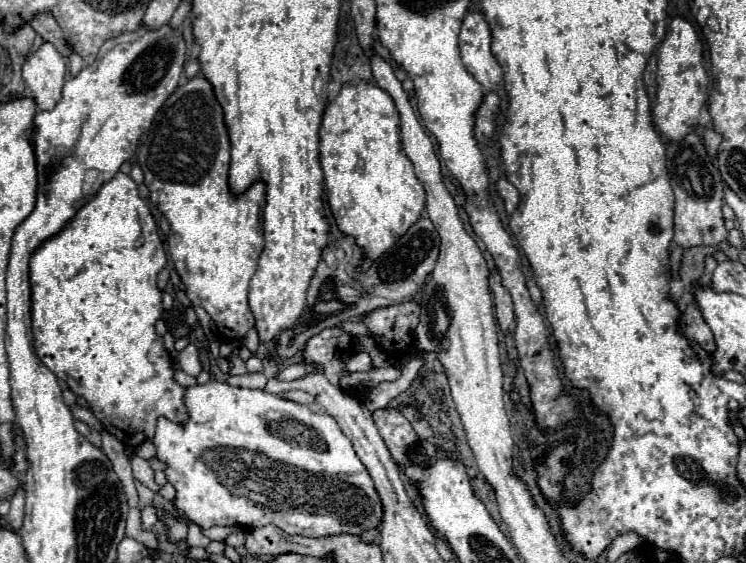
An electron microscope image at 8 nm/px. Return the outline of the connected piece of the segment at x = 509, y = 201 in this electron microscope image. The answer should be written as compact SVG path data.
M499 179L495 187L497 187L497 195L505 203L505 211L507 213L513 213L515 207L517 207L517 203L519 203L519 191L507 179Z

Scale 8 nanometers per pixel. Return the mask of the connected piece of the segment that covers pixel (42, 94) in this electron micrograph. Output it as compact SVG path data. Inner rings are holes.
M43 43L23 63L23 79L41 111L51 111L61 101L65 73L65 61L51 43Z

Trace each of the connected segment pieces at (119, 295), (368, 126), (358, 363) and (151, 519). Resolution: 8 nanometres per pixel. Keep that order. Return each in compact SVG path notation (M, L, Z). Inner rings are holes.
M117 173L111 181L107 181L99 193L95 195L95 199L91 199L87 205L83 205L77 215L73 217L73 221L57 235L53 235L51 239L47 239L33 255L31 255L31 315L33 315L33 337L35 337L35 351L37 357L53 371L53 373L65 373L65 383L69 385L69 389L73 393L81 393L81 397L89 403L89 409L93 411L93 415L103 423L103 427L115 435L119 441L123 441L127 447L139 447L145 441L153 441L153 433L155 433L155 425L159 417L167 417L173 423L187 423L189 413L187 407L183 403L183 395L185 389L175 381L173 377L173 359L167 353L165 345L163 345L163 337L157 335L155 331L155 321L161 317L163 307L161 307L161 291L157 289L157 273L165 267L167 257L165 257L165 249L161 243L161 237L157 233L157 225L153 221L153 215L149 211L149 207L145 205L145 201L139 197L137 185L135 181L125 175L125 173Z
M373 83L345 85L323 113L319 139L329 209L337 229L353 237L363 251L363 263L357 271L369 269L369 261L391 249L393 241L409 225L415 225L425 209L425 189L403 153L399 113L393 99Z
M357 353L357 355L353 355L347 363L345 363L345 369L349 371L349 373L353 373L353 371L369 371L373 365L371 365L371 357L367 355L367 353Z
M153 505L141 509L141 525L143 525L145 531L149 531L155 525L157 519L159 519L159 515L157 515L157 509Z

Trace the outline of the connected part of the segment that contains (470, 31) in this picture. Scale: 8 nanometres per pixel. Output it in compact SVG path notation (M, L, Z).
M479 11L465 15L459 35L459 49L467 71L483 85L485 91L495 91L503 79L503 69L491 53L491 27Z

